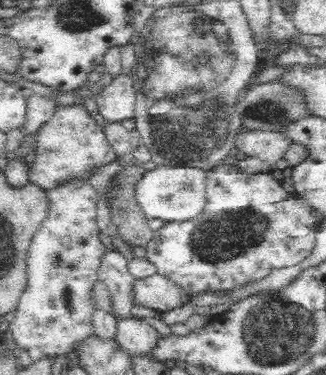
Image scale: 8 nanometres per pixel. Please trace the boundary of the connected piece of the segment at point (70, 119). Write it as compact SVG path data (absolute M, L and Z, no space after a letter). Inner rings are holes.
M82 102L73 106L60 106L56 114L44 123L37 132L35 158L29 172L29 182L36 183L46 191L55 191L58 186L74 180L89 179L102 166L118 159L110 147L98 118L91 118Z

